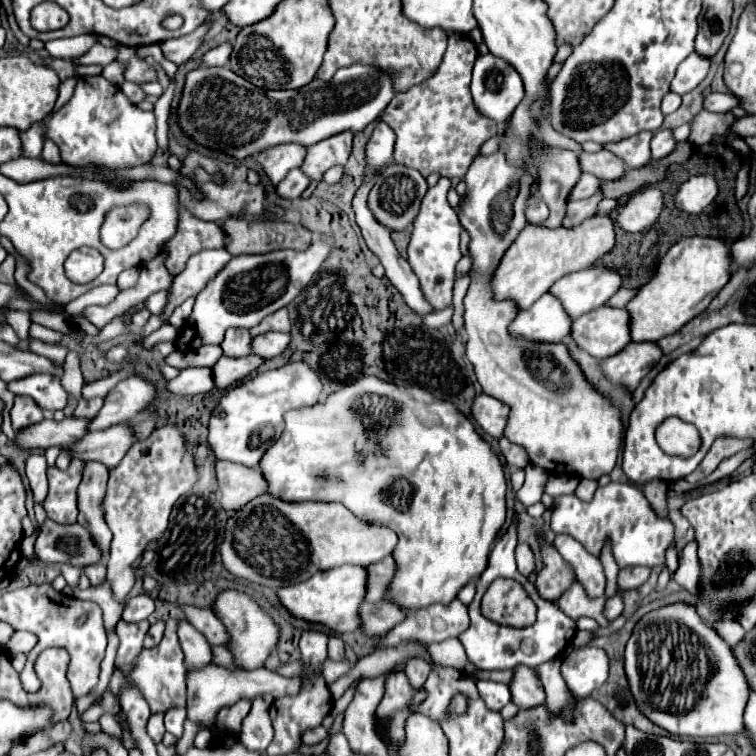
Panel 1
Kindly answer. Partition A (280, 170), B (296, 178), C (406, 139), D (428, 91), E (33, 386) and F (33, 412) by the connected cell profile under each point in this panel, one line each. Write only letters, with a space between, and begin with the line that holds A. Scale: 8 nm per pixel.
A
B
C D
E
F

